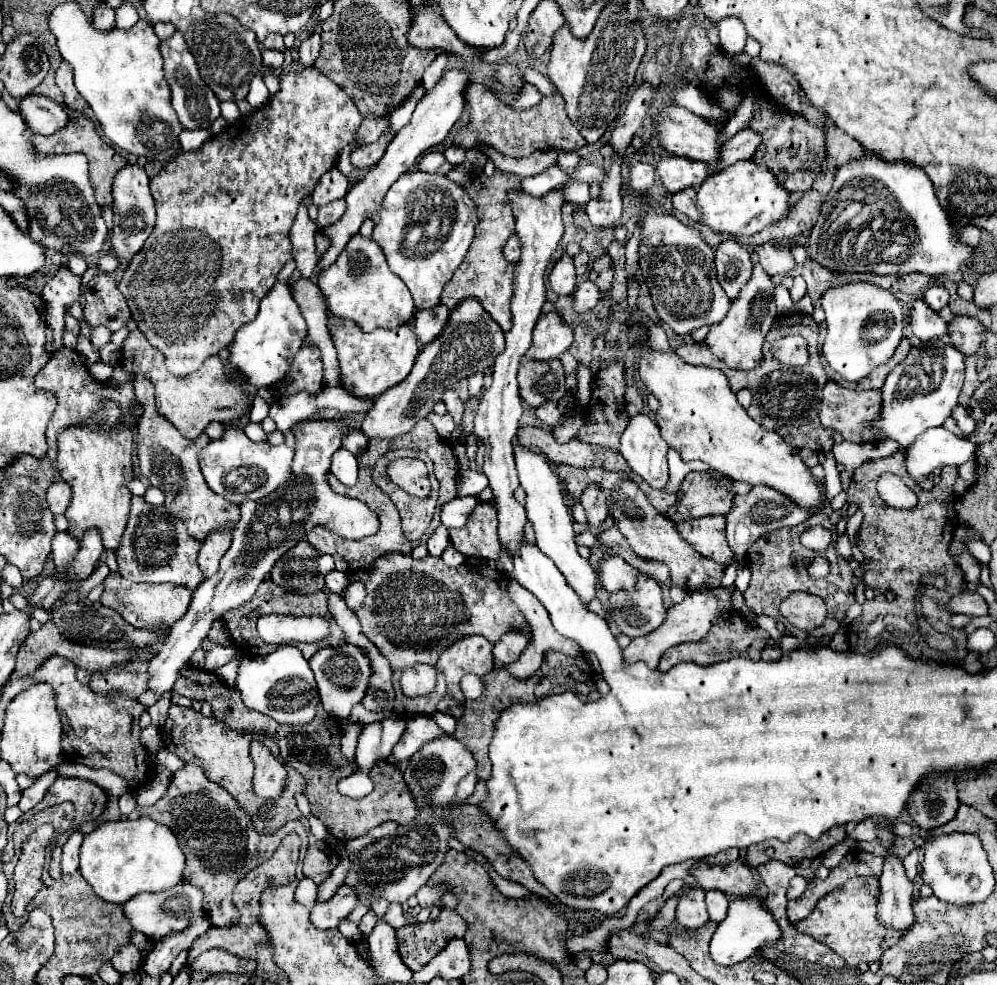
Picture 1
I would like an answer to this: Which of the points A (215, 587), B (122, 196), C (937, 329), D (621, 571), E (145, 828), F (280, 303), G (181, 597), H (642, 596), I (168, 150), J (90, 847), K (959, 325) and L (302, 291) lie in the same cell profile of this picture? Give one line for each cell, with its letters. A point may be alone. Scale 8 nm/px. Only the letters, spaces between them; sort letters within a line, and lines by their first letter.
A
B
C
D
E J
F
G
H
I
K
L

